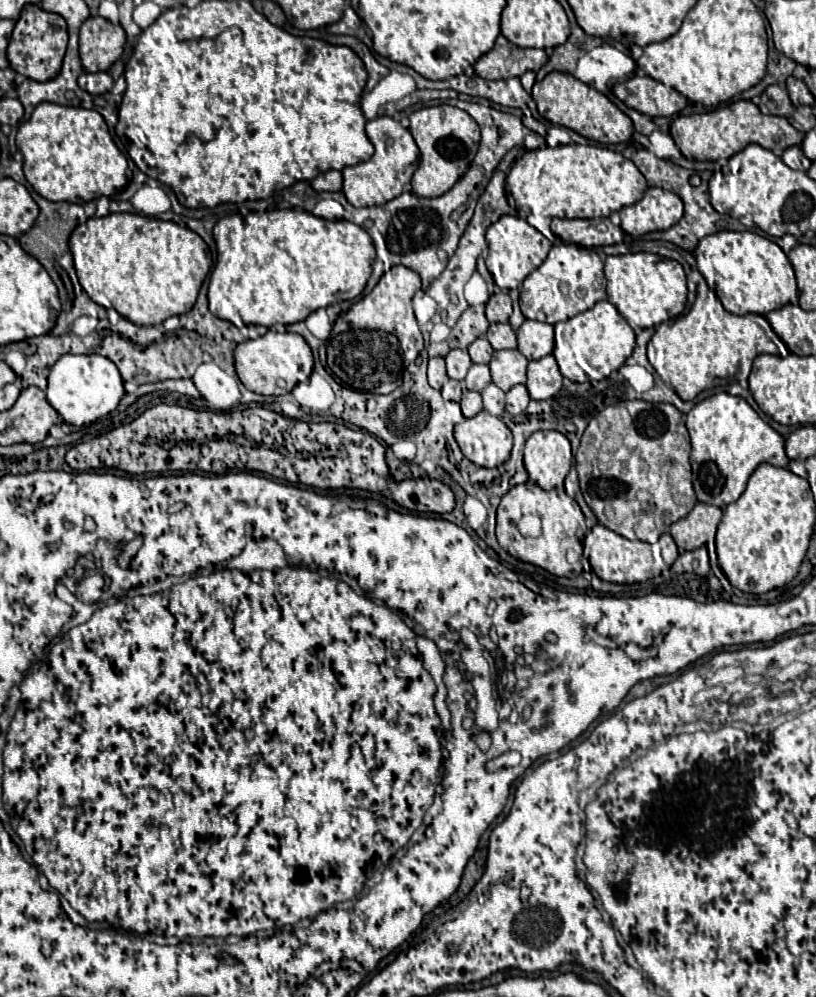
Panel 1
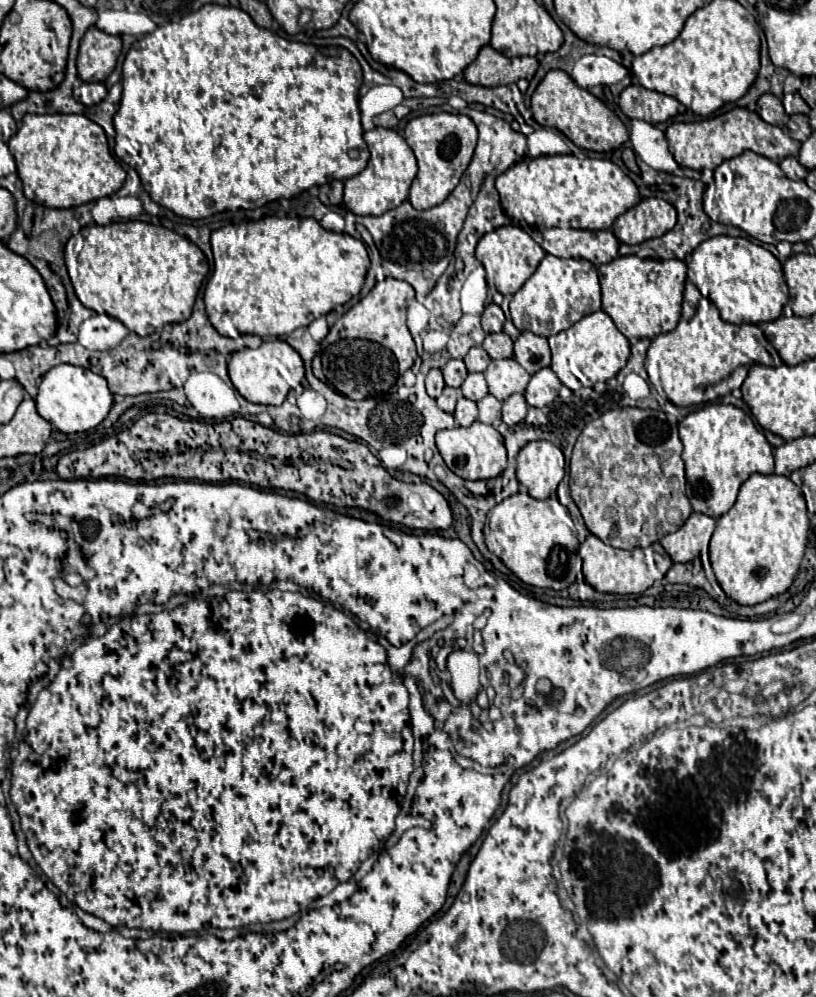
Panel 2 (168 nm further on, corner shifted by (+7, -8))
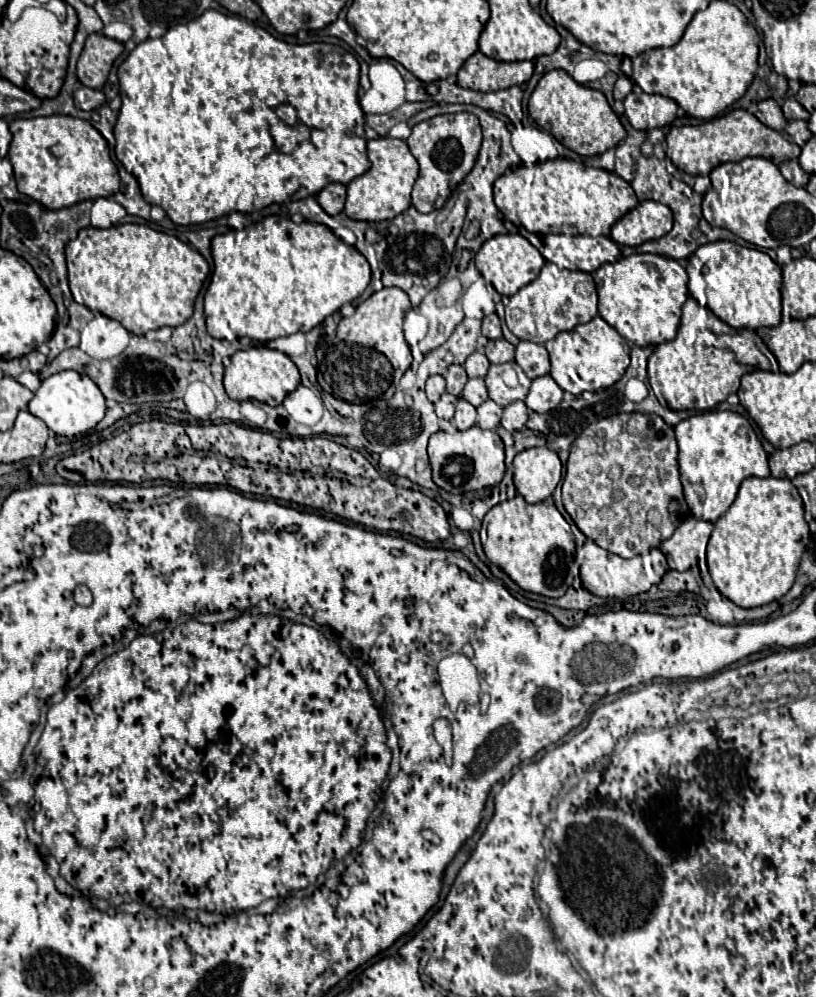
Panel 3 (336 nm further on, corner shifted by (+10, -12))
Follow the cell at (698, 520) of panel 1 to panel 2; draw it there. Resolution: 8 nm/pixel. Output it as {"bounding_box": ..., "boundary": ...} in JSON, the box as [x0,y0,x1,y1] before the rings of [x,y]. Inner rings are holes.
{"bounding_box":[661,513,713,563],"boundary":[[[691,513],[689,519],[675,533],[669,533],[661,539],[661,545],[675,563],[689,563],[701,555],[701,547],[704,543],[710,543],[713,531],[713,517]]]}

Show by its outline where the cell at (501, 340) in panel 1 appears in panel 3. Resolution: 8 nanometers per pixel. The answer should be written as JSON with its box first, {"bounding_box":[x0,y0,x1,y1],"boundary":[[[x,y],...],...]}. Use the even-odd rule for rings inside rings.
{"bounding_box":[484,339,514,363],"boundary":[[[506,339],[488,341],[484,351],[486,351],[486,357],[490,359],[490,363],[508,363],[508,361],[514,361],[514,345],[510,345]]]}

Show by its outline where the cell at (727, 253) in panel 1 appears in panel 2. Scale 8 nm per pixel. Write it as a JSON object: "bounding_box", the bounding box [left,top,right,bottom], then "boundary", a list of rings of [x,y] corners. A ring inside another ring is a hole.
{"bounding_box":[687,235,789,325],"boundary":[[[719,235],[703,241],[703,245],[699,245],[691,255],[687,267],[689,281],[701,291],[705,299],[715,303],[715,307],[721,313],[721,319],[727,323],[757,325],[763,321],[773,321],[781,315],[789,299],[781,263],[773,257],[771,251],[743,237]]]}

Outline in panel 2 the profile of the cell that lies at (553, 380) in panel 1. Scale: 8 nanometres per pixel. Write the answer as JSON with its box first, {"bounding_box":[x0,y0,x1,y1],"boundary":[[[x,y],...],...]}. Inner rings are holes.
{"bounding_box":[525,367,563,407],"boundary":[[[545,367],[531,377],[525,391],[525,399],[531,407],[545,407],[557,399],[561,385],[563,383],[559,381],[559,377],[549,367]]]}

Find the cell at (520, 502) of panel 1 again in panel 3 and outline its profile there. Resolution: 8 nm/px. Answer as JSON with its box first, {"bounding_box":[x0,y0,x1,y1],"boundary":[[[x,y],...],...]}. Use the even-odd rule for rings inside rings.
{"bounding_box":[482,495,576,597],"boundary":[[[516,495],[514,499],[504,501],[504,505],[490,509],[482,525],[488,535],[482,543],[486,557],[504,573],[508,573],[508,577],[518,587],[544,597],[562,597],[572,585],[576,577],[574,535],[568,521],[556,509],[554,501],[530,505],[524,501],[524,497]]]}

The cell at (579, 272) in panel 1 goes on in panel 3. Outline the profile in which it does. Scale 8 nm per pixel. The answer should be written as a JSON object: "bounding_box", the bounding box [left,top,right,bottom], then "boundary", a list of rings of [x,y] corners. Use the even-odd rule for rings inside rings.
{"bounding_box":[506,263,598,343],"boundary":[[[544,263],[540,275],[524,285],[506,305],[506,325],[518,337],[534,343],[546,343],[560,331],[570,331],[580,323],[588,323],[598,315],[596,285],[590,273],[558,269],[554,263]]]}

